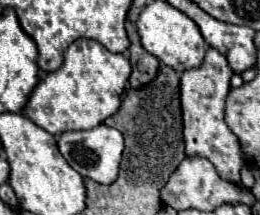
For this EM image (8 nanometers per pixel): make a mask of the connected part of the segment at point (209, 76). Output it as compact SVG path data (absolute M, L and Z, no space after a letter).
M209 48L203 64L193 70L185 70L181 74L181 110L183 110L183 140L185 140L185 154L189 158L199 156L209 160L217 174L233 184L239 184L239 170L243 166L243 152L239 138L229 130L225 122L225 98L231 88L233 70L227 58L219 52Z

